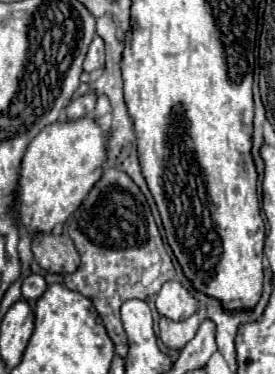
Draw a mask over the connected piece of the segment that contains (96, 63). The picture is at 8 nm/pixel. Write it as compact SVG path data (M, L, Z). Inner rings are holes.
M96 35L90 49L88 49L88 55L84 61L84 71L92 73L92 71L102 69L102 67L104 67L104 41Z

